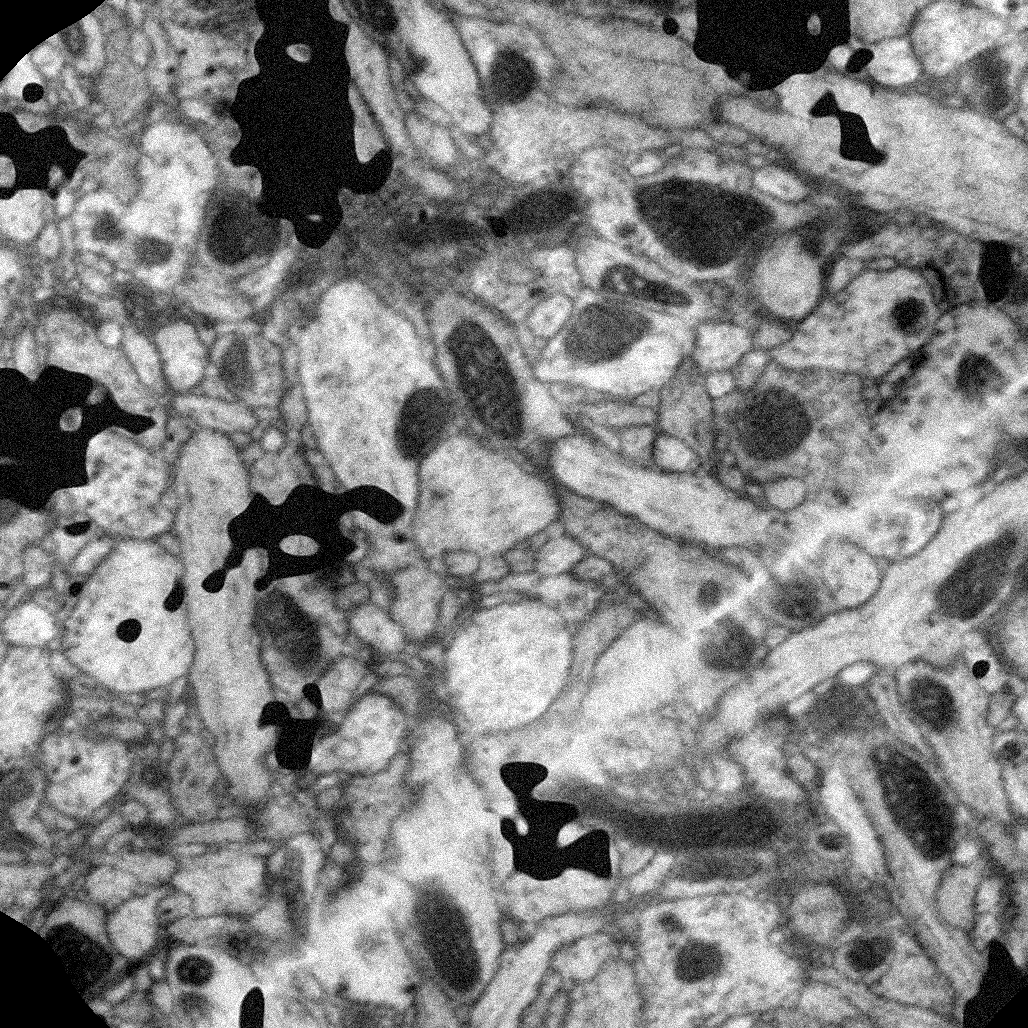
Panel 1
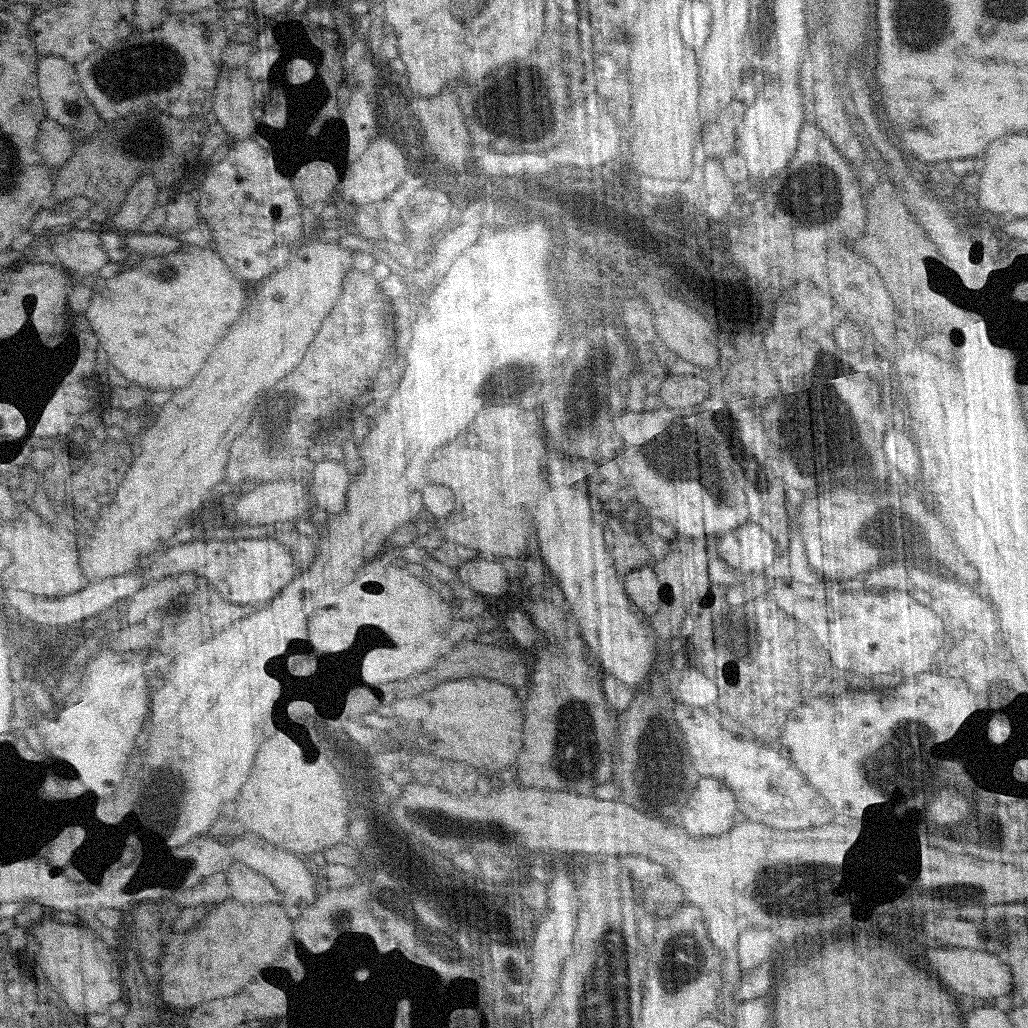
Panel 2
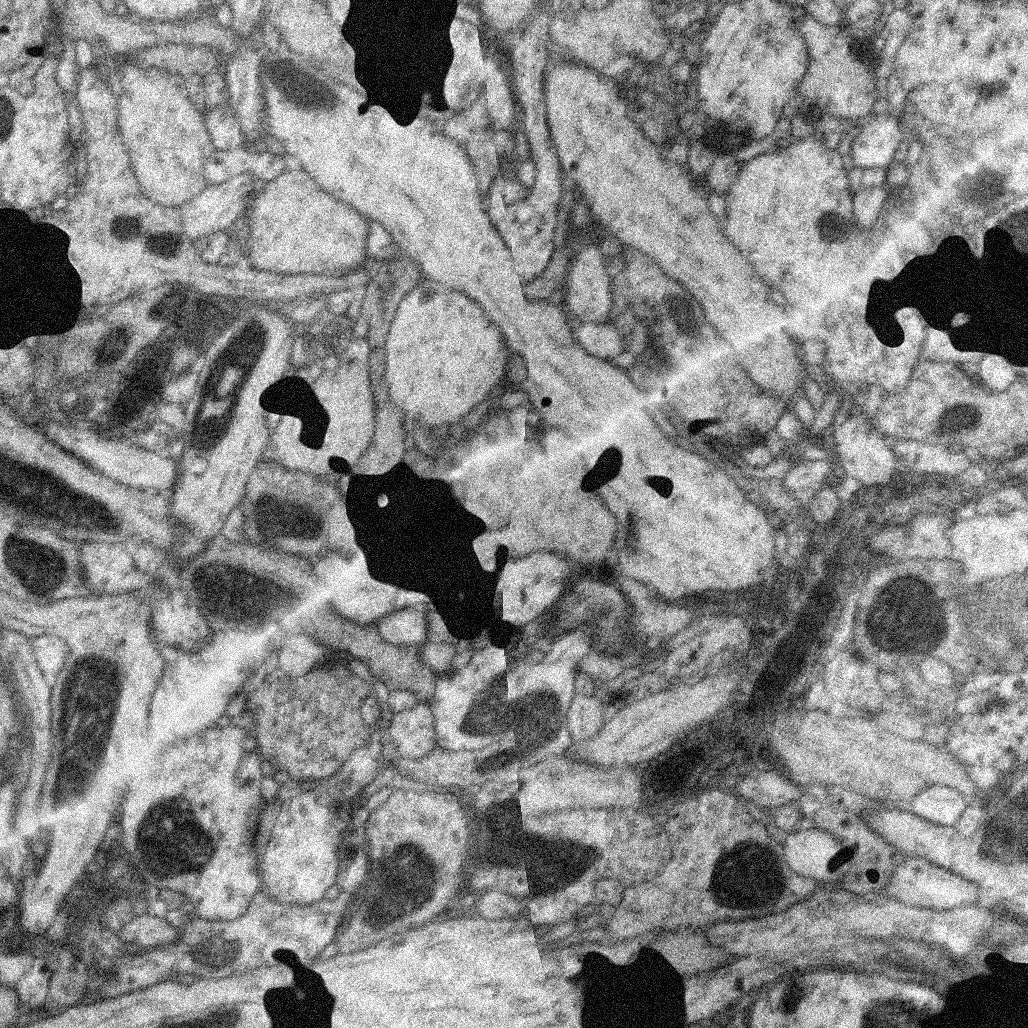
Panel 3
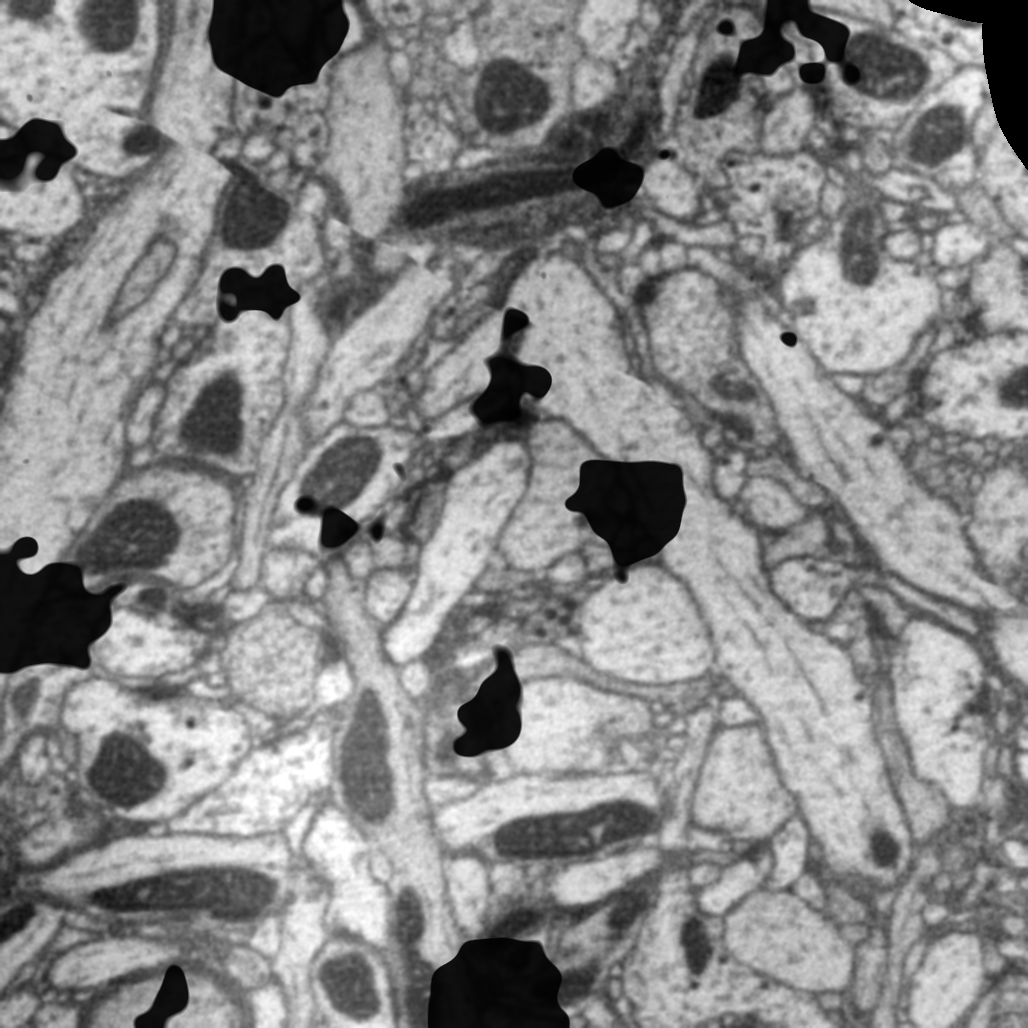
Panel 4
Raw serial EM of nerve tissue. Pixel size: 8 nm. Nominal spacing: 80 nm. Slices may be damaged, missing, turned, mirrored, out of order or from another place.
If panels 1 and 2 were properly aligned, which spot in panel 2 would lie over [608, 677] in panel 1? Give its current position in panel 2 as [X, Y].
[442, 699]

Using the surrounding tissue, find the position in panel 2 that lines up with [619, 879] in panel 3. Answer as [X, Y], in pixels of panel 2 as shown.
[837, 323]

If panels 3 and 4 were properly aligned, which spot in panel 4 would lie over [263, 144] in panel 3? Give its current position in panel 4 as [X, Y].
[810, 850]

